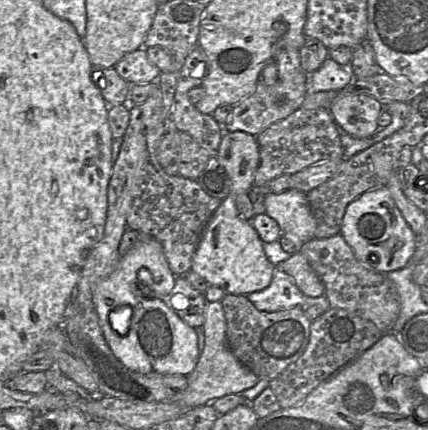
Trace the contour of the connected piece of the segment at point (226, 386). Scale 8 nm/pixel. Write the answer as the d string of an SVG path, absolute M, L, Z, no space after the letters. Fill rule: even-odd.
M220 301L207 303L205 311L205 322L202 327L204 329L204 349L199 354L199 359L194 370L185 376L187 377L188 386L183 397L179 401L174 401L179 402L190 409L210 404L214 400L227 394L238 394L243 390L255 386L256 383L259 381L259 377L249 368L244 366L235 357L235 355L228 346L226 338L226 319Z

